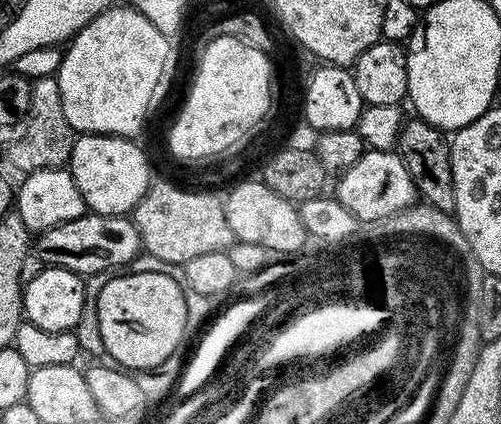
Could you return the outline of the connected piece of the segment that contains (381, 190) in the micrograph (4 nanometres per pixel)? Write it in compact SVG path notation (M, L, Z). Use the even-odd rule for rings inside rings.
M366 150L345 172L340 173L335 197L339 203L349 208L350 214L358 221L368 222L387 218L399 210L408 208L418 199L419 193L413 185L411 174L396 151L375 152Z

